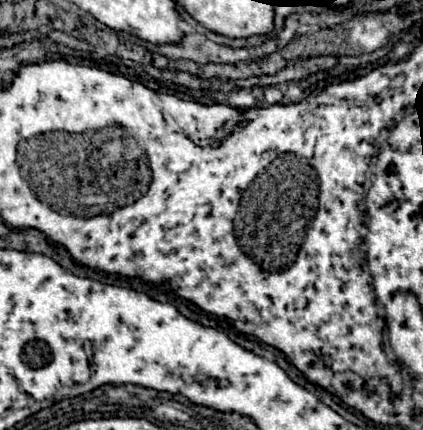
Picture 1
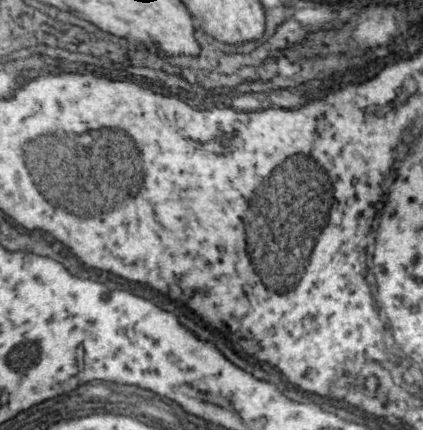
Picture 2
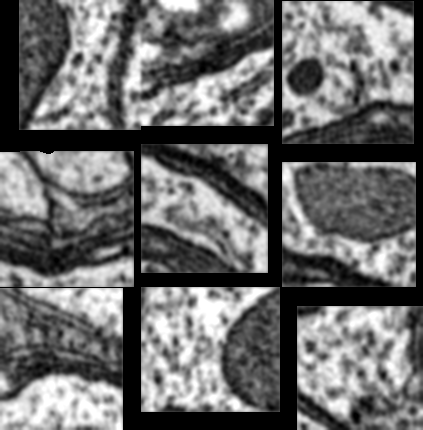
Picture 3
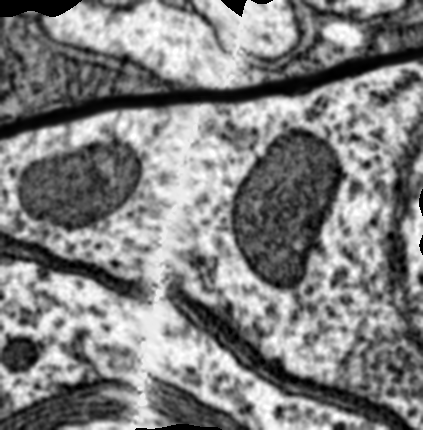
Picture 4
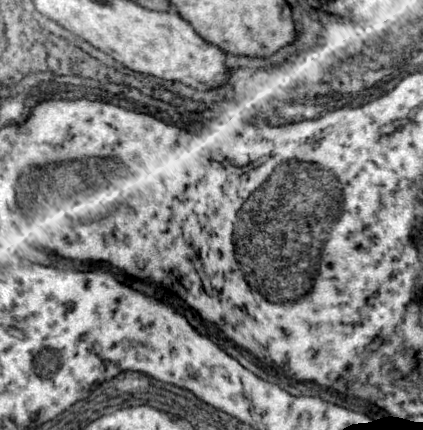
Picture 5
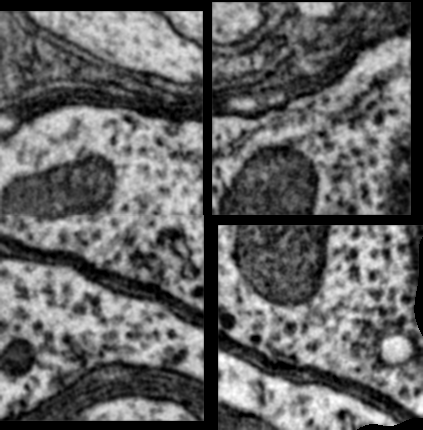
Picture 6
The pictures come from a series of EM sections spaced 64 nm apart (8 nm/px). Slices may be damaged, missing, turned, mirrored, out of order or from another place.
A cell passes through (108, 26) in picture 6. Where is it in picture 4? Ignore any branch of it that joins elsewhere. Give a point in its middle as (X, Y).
(180, 46)

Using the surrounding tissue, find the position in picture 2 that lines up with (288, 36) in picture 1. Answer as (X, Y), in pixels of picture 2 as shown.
(273, 35)

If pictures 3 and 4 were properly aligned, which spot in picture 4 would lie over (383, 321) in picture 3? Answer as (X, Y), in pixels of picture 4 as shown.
(356, 288)

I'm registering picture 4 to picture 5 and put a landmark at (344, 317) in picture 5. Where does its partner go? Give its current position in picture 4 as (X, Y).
(336, 315)

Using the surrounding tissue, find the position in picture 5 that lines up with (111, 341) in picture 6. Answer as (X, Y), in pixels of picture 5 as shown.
(133, 350)

